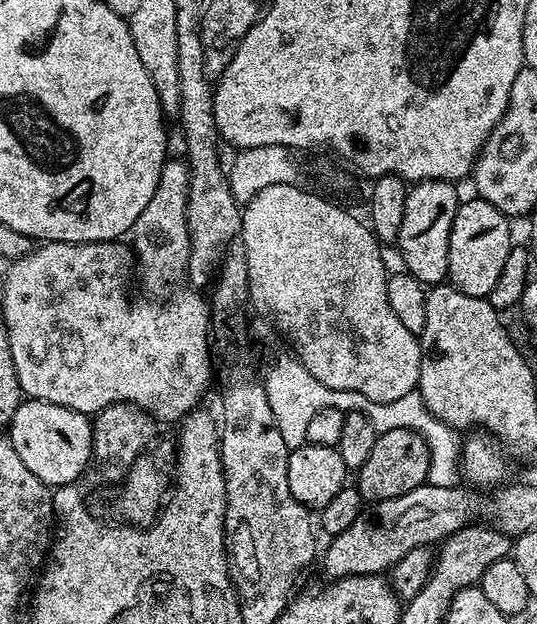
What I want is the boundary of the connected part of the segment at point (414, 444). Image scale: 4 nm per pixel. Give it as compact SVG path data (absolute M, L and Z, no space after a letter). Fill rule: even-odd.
M384 431L372 445L372 453L362 467L357 468L356 486L363 500L371 504L412 493L428 480L430 450L426 438L419 431Z

